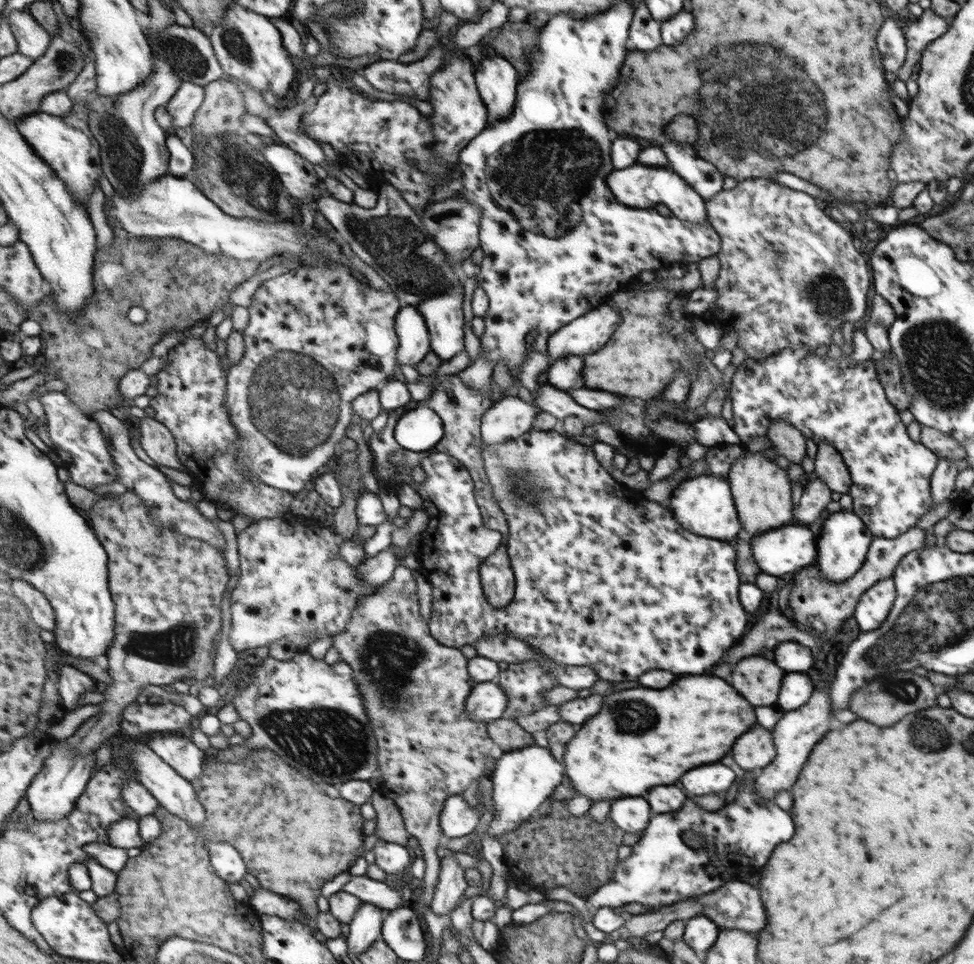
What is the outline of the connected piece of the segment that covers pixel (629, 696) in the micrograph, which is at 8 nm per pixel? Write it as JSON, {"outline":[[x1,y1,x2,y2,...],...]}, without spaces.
{"outline":[[684,676,680,680,676,680,672,686,664,688,664,690,652,690,652,688,630,688,630,690,620,690,620,692,614,692,614,688,609,690,603,698,603,702,600,711,590,719,586,720,584,724,578,726,576,737,568,745,568,752,565,754,564,765,565,774,570,778,574,790,577,794,582,796,588,796,592,800,592,804,596,800,610,800,617,801,618,798,626,798,630,796,640,796,649,792,649,789,654,789,662,784,674,784,676,780,680,780,680,776,696,766,702,766,702,764,710,764,710,762,716,762,720,760,722,756,726,756,732,746,734,746,734,740,744,734,746,730,750,730,750,726,754,726,754,708,730,686,726,684,722,678,716,678,716,676]]}

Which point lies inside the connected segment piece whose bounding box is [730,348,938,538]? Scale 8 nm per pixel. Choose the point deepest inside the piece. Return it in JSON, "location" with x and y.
{"location":[829,399]}

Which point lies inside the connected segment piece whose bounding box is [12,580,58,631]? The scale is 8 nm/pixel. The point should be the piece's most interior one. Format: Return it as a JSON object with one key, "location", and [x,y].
{"location":[40,605]}

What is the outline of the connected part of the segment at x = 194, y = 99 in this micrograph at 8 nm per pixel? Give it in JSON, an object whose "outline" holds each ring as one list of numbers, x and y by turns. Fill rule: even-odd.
{"outline":[[185,81,177,96,168,104,170,113,174,115,175,128,191,129,194,126,196,113,204,104,206,95,206,87]]}

